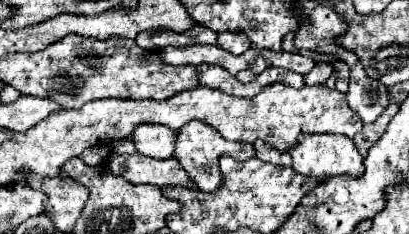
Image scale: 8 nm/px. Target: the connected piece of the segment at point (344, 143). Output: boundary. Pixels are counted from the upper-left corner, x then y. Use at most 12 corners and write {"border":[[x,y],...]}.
{"border":[[303,135],[293,169],[315,181],[363,175],[363,157],[343,135]]}

